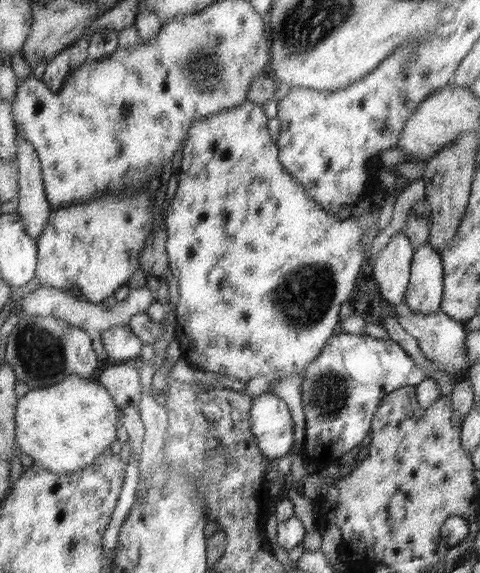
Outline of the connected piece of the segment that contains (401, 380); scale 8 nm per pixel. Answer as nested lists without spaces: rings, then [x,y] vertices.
[[[345,332],[336,334],[327,343],[323,352],[302,372],[299,403],[303,405],[305,413],[304,460],[326,466],[341,458],[343,454],[351,452],[354,446],[359,446],[367,438],[367,434],[372,432],[372,422],[383,397],[403,387],[421,384],[426,379],[423,372],[425,369],[419,367],[415,359],[395,340],[377,340],[371,336]]]

